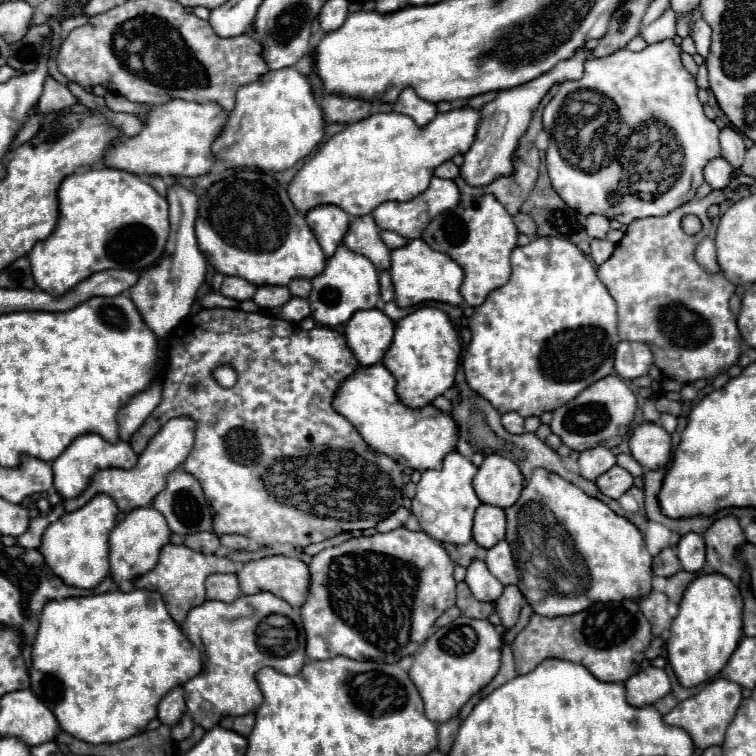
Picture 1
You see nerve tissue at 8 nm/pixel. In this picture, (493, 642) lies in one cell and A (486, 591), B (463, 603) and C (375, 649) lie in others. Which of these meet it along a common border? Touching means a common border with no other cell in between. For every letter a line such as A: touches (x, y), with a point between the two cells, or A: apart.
A: apart
B: touches (473, 617)
C: touches (422, 644)

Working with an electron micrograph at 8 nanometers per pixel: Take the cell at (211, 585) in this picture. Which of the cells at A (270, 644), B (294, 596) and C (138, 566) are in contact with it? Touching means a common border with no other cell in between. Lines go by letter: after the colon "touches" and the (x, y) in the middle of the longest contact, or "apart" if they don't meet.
A: touches (224, 601)
B: touches (238, 584)
C: apart

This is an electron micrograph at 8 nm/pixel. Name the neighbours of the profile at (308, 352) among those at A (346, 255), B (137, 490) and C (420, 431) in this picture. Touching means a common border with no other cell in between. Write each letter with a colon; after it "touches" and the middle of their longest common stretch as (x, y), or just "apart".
A: touches (326, 326)
B: touches (164, 424)
C: touches (356, 428)

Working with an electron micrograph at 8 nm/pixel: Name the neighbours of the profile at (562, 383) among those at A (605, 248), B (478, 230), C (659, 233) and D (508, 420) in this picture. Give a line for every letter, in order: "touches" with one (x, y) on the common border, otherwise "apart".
A: touches (593, 260)
B: touches (505, 283)
C: touches (612, 299)
D: touches (513, 411)

